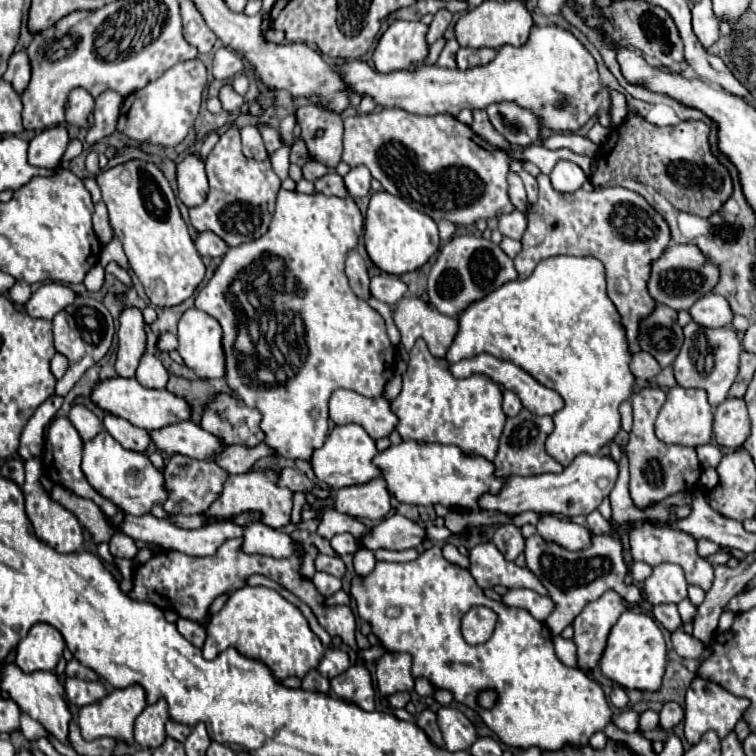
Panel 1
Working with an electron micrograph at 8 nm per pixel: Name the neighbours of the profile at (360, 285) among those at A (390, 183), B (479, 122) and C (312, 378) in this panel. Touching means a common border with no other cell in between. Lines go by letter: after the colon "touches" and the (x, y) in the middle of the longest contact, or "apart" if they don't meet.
A: apart
B: apart
C: touches (348, 279)

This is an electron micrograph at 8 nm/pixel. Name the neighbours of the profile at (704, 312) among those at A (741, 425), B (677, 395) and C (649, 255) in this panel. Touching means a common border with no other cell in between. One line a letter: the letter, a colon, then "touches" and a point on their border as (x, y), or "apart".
A: apart
B: apart
C: apart

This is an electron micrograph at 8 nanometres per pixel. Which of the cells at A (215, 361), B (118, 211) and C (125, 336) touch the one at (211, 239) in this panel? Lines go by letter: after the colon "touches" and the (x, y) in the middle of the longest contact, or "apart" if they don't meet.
A: apart
B: touches (197, 249)
C: apart

